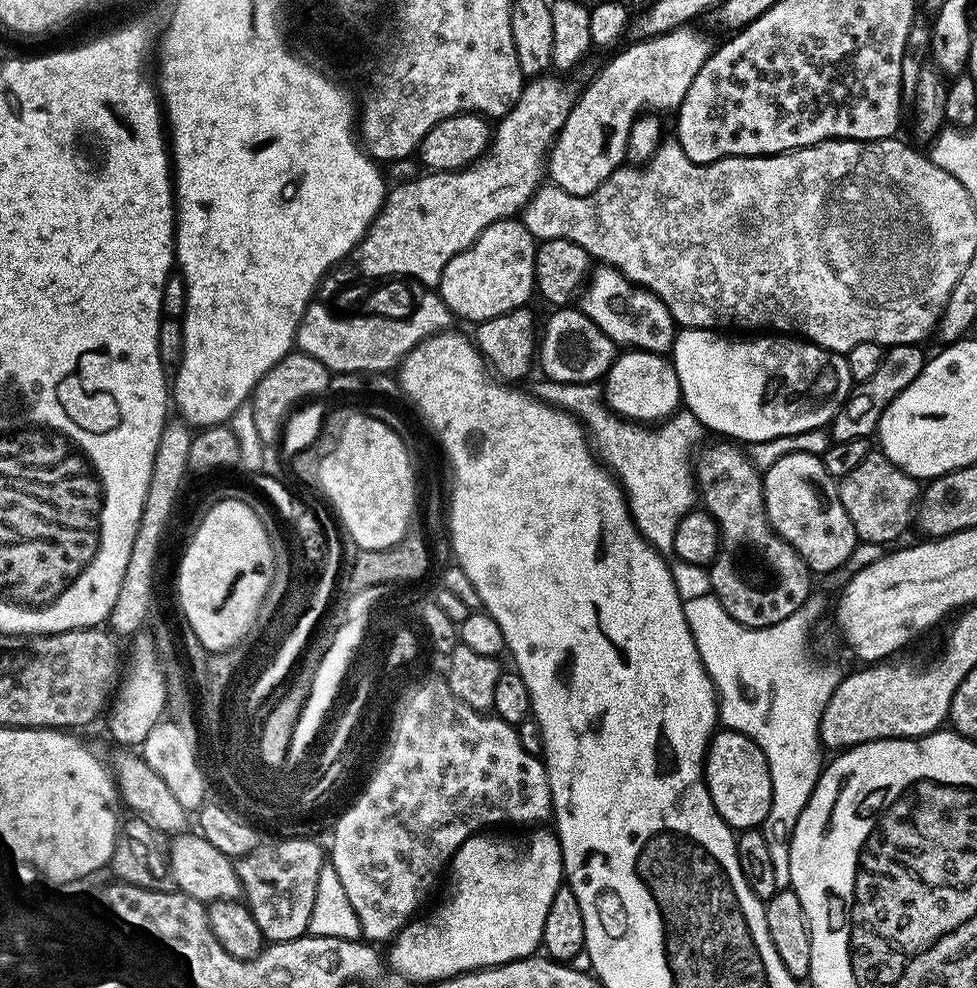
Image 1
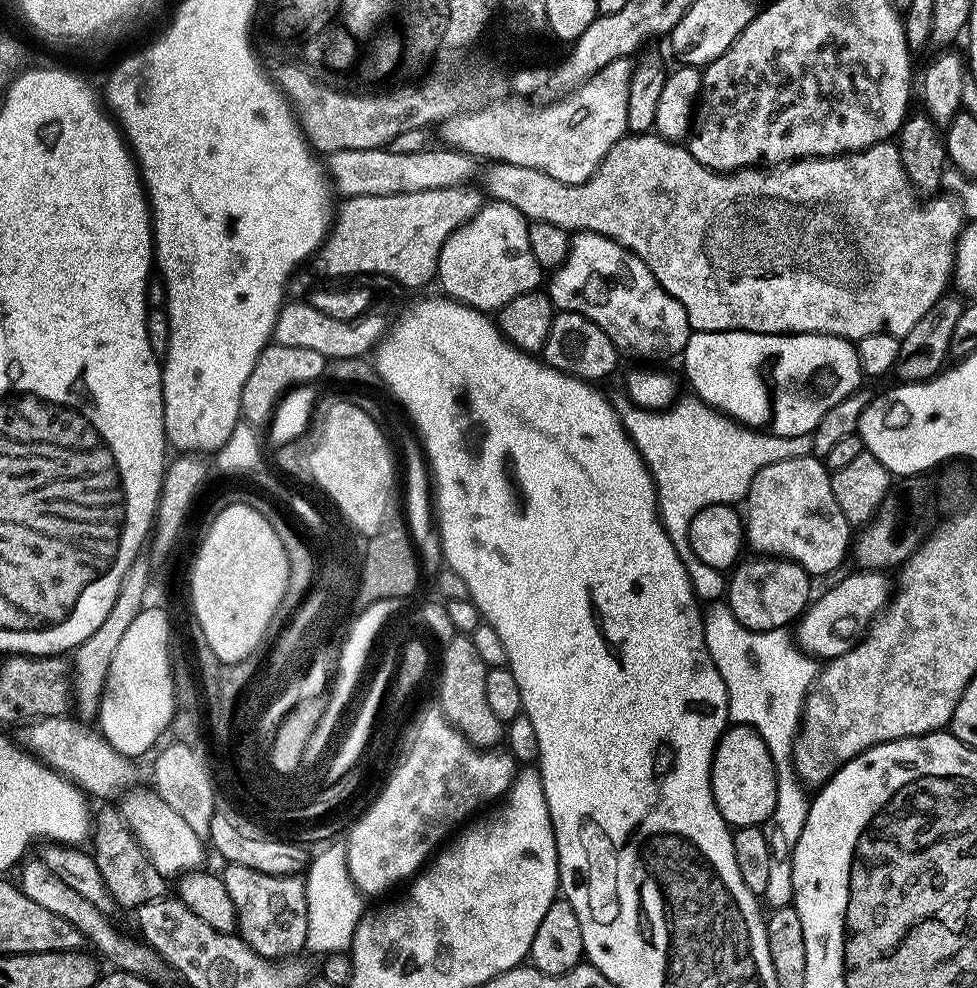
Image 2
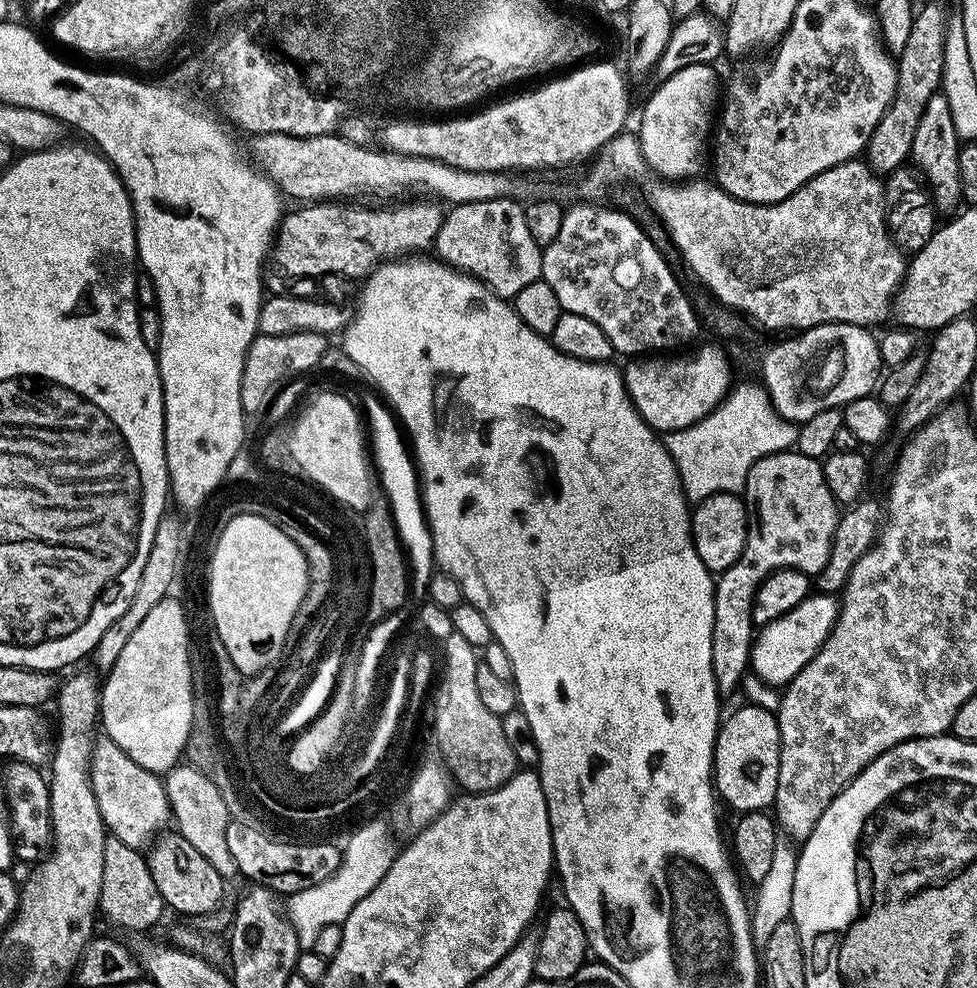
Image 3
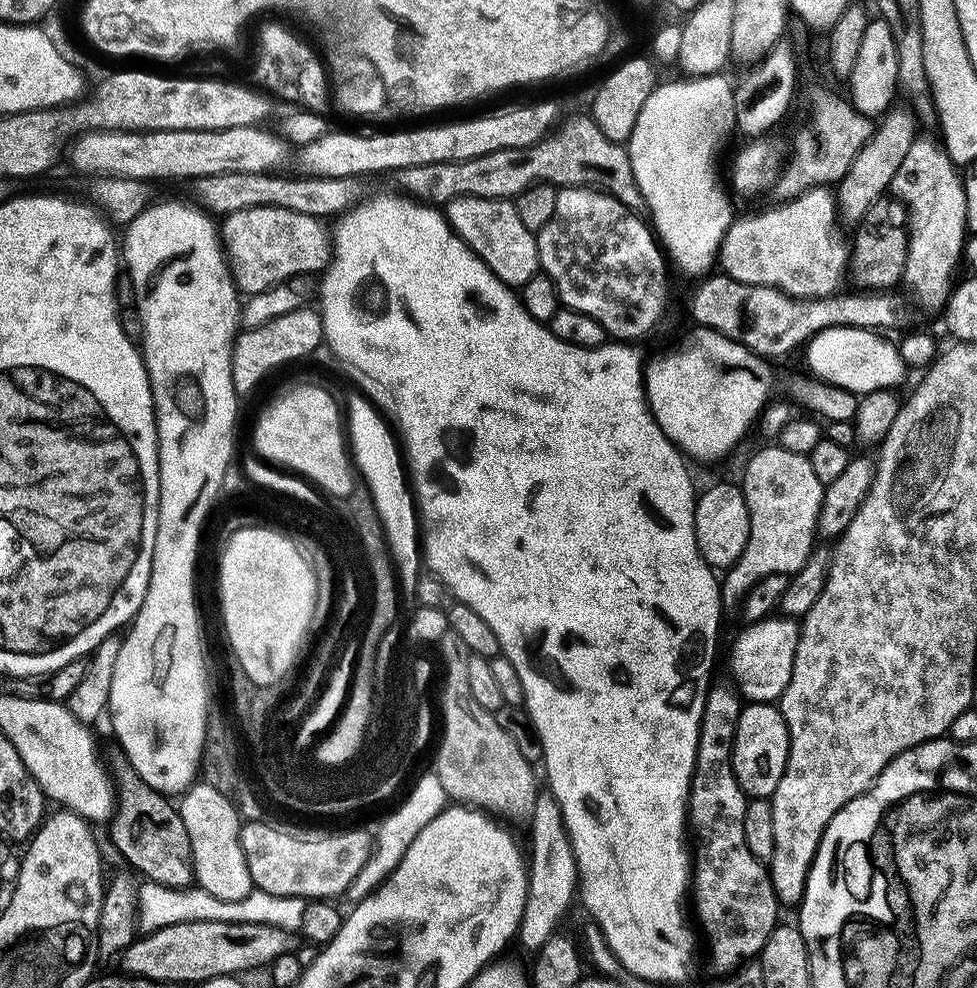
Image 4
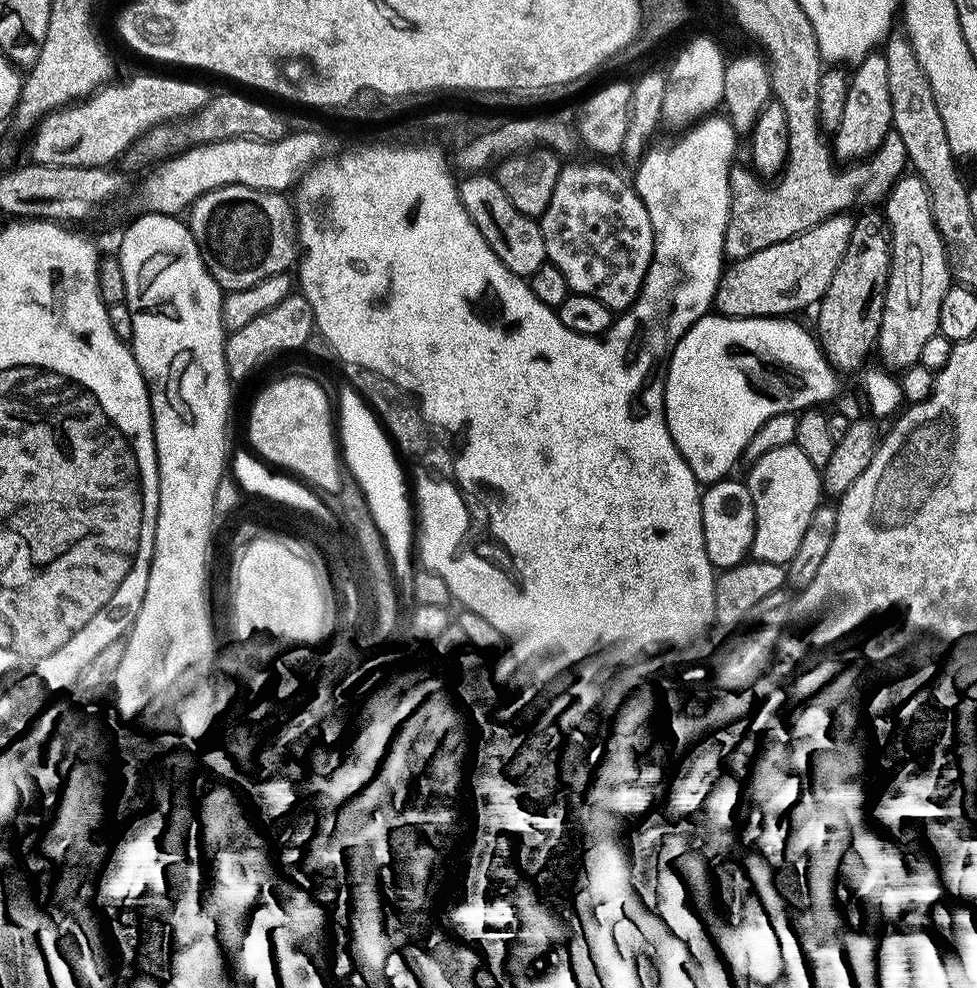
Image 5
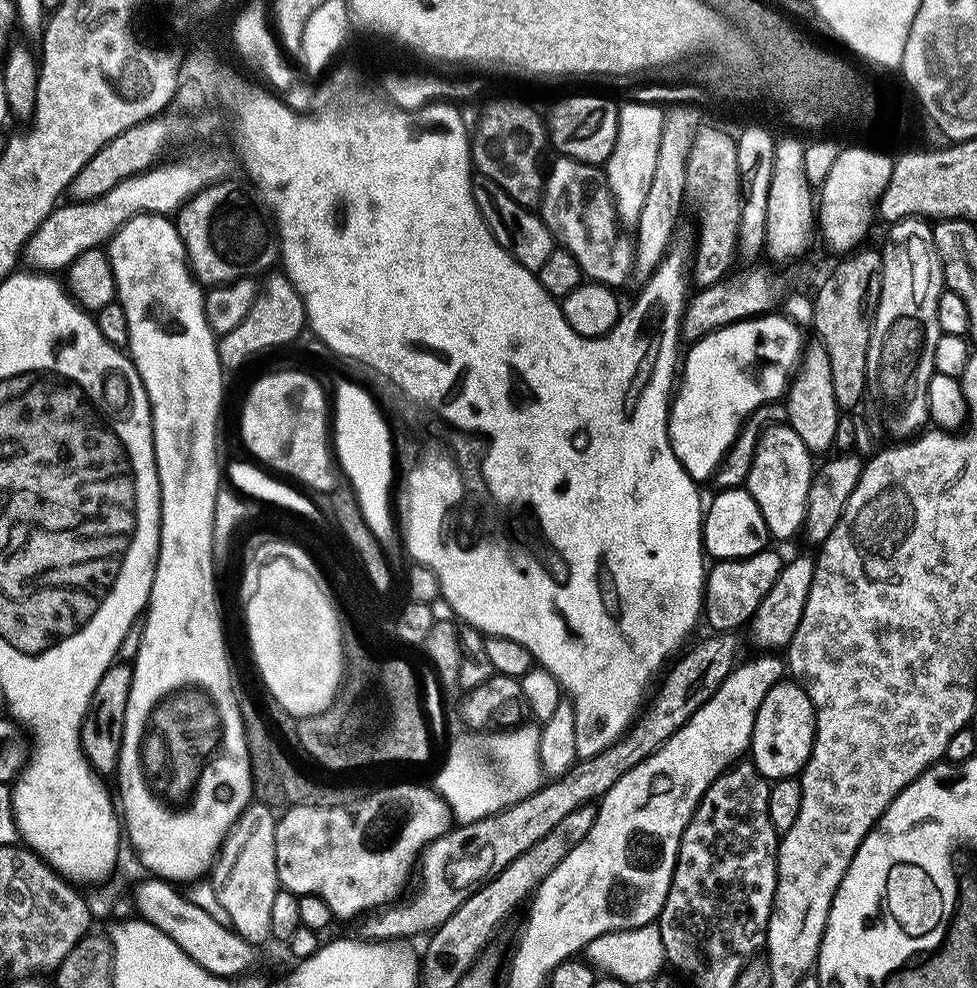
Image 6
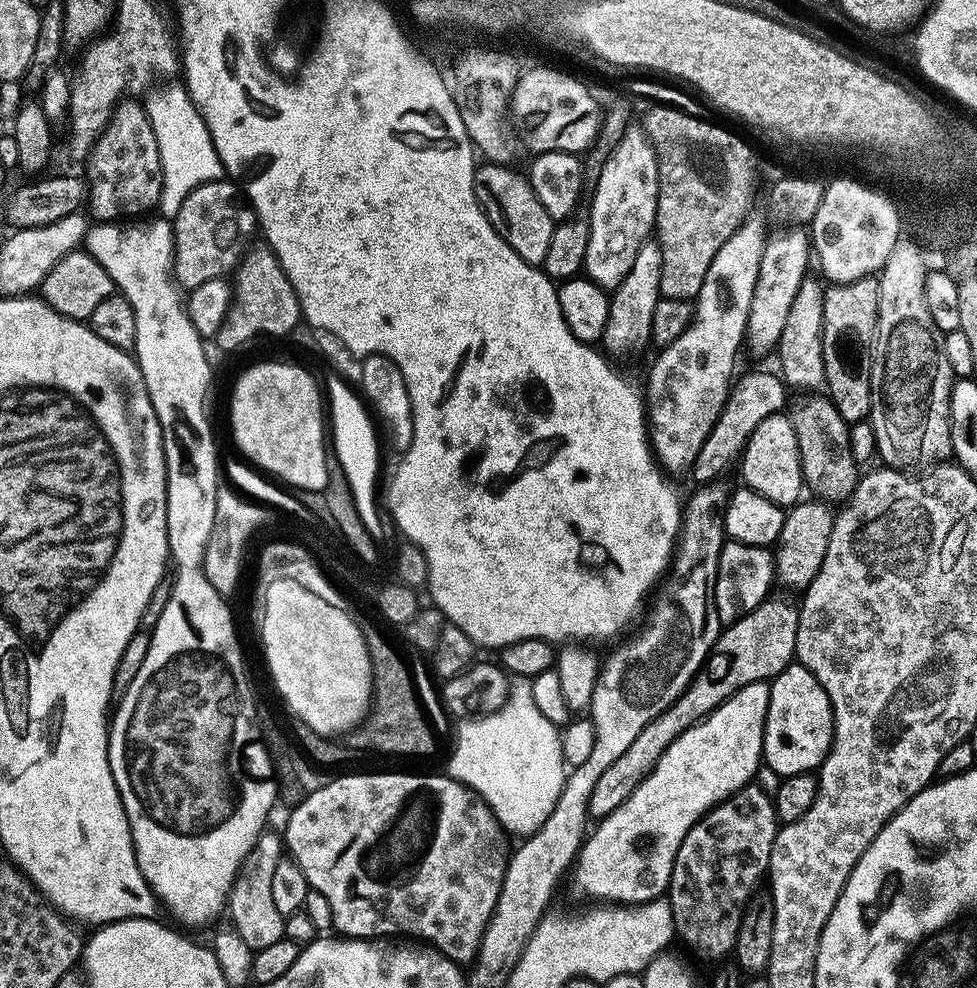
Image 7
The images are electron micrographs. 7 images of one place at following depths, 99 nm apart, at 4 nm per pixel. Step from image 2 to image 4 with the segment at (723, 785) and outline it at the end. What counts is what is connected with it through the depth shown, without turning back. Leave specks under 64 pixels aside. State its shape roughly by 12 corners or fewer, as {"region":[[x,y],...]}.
{"region":[[749,703],[734,774],[752,800],[775,796],[790,758],[776,704]]}

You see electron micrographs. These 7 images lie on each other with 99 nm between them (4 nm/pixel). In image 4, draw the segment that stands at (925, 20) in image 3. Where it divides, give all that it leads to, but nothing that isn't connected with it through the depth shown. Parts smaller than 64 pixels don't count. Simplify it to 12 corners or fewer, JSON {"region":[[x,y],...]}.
{"region":[[911,107],[884,113],[841,182],[843,219],[889,195],[918,138]]}

